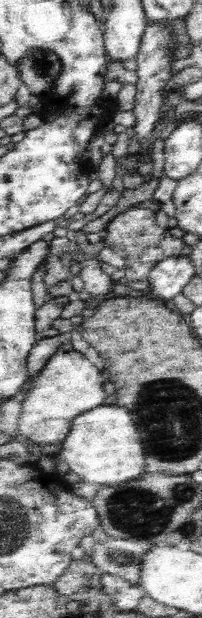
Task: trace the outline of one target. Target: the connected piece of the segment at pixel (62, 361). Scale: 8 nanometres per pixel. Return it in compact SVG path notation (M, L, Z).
M71 341L59 344L33 386L26 392L19 414L20 436L38 445L59 445L75 416L101 406L105 400L107 395L103 391L101 374L102 371L82 352L75 350Z

